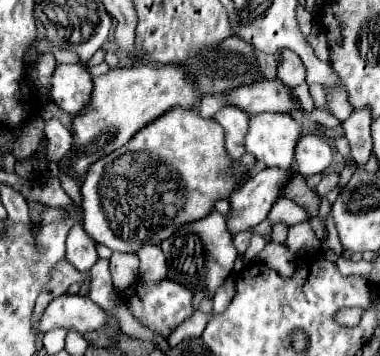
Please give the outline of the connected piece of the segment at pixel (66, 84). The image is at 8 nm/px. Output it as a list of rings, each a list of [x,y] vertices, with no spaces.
[[[57,65],[53,77],[51,77],[51,99],[57,103],[57,107],[71,117],[77,113],[83,113],[85,105],[89,105],[93,85],[91,75],[87,73],[85,65]]]

